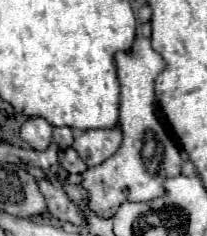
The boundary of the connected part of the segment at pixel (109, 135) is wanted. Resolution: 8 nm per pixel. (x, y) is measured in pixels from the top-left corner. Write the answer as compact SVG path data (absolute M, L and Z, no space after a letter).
M119 126L103 128L103 130L85 130L75 136L73 148L87 162L87 166L103 164L115 150L121 146L121 130Z

